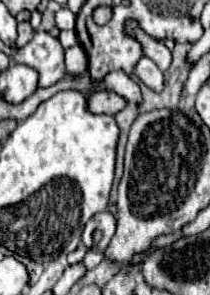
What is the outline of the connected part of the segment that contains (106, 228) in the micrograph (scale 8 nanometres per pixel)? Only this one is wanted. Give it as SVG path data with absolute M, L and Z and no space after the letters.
M109 210L95 214L95 216L93 216L93 220L95 220L95 228L99 228L99 230L103 232L103 238L101 238L95 246L97 246L99 250L103 250L103 248L109 244L109 240L113 238L113 234L115 234L117 220L115 220L115 216L113 216Z

